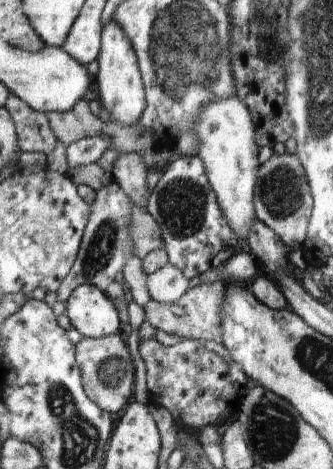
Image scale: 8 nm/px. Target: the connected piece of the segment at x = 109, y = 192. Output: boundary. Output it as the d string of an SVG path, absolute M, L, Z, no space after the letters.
M109 178L108 184L97 190L96 194L77 258L75 258L69 274L65 276L56 291L57 301L64 305L71 297L73 290L76 290L77 286L81 284L91 283L105 293L105 290L115 282L117 274L119 272L123 274L123 266L125 266L127 258L137 256L133 252L133 238L129 234L129 222L131 222L131 212L133 212L131 198L127 196L127 192L123 190L122 186L119 186L119 182L115 182L112 178Z

